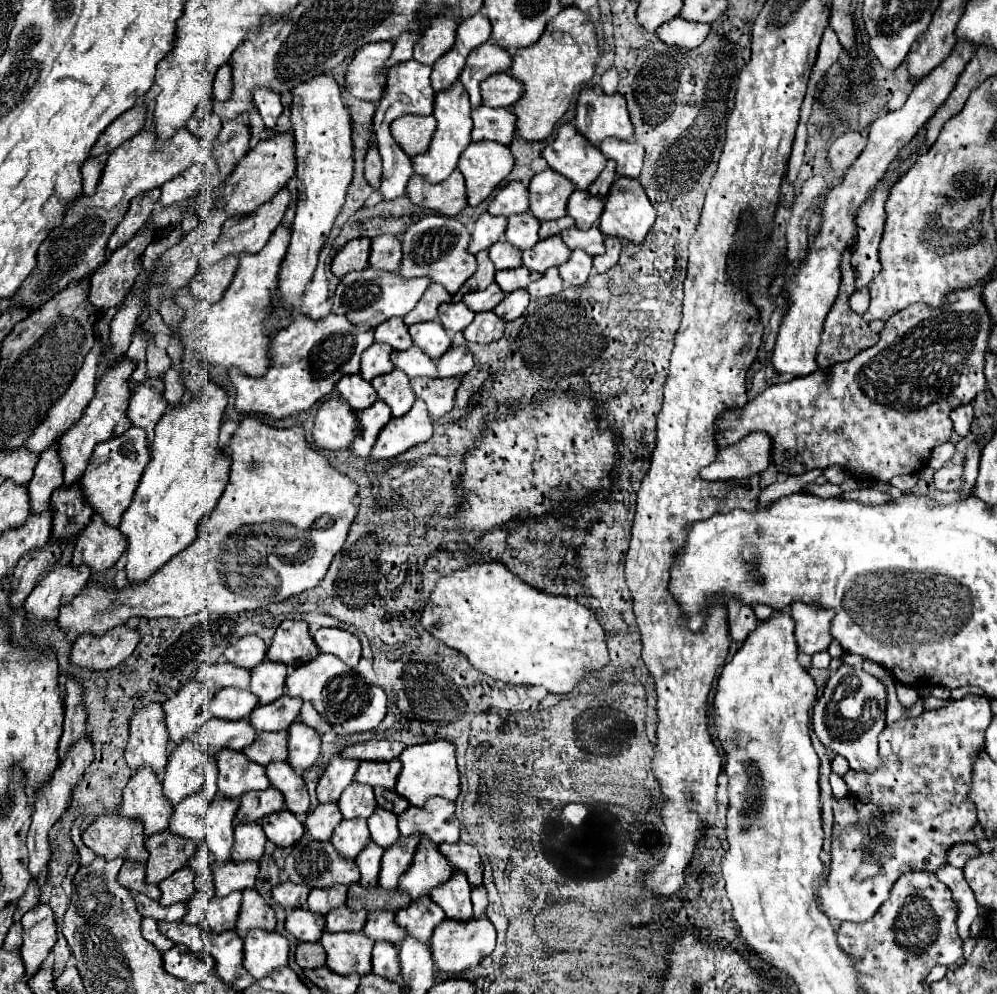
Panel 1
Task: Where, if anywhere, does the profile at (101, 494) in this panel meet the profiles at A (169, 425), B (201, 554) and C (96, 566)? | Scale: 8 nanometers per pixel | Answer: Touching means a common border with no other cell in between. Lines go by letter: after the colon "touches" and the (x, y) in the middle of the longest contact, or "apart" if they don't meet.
A: touches (136, 486)
B: apart
C: touches (104, 521)

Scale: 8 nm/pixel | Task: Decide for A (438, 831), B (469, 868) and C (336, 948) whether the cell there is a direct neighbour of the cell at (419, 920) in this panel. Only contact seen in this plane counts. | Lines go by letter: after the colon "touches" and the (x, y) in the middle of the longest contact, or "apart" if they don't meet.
A: apart
B: apart
C: apart

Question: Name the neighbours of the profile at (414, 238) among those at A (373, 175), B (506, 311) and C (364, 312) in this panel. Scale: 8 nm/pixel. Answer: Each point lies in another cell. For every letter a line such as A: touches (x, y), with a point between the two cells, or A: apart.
A: apart
B: apart
C: touches (413, 278)

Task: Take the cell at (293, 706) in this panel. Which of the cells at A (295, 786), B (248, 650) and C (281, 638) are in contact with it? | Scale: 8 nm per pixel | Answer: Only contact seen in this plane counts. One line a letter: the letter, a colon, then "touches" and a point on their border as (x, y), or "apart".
A: apart
B: apart
C: apart

